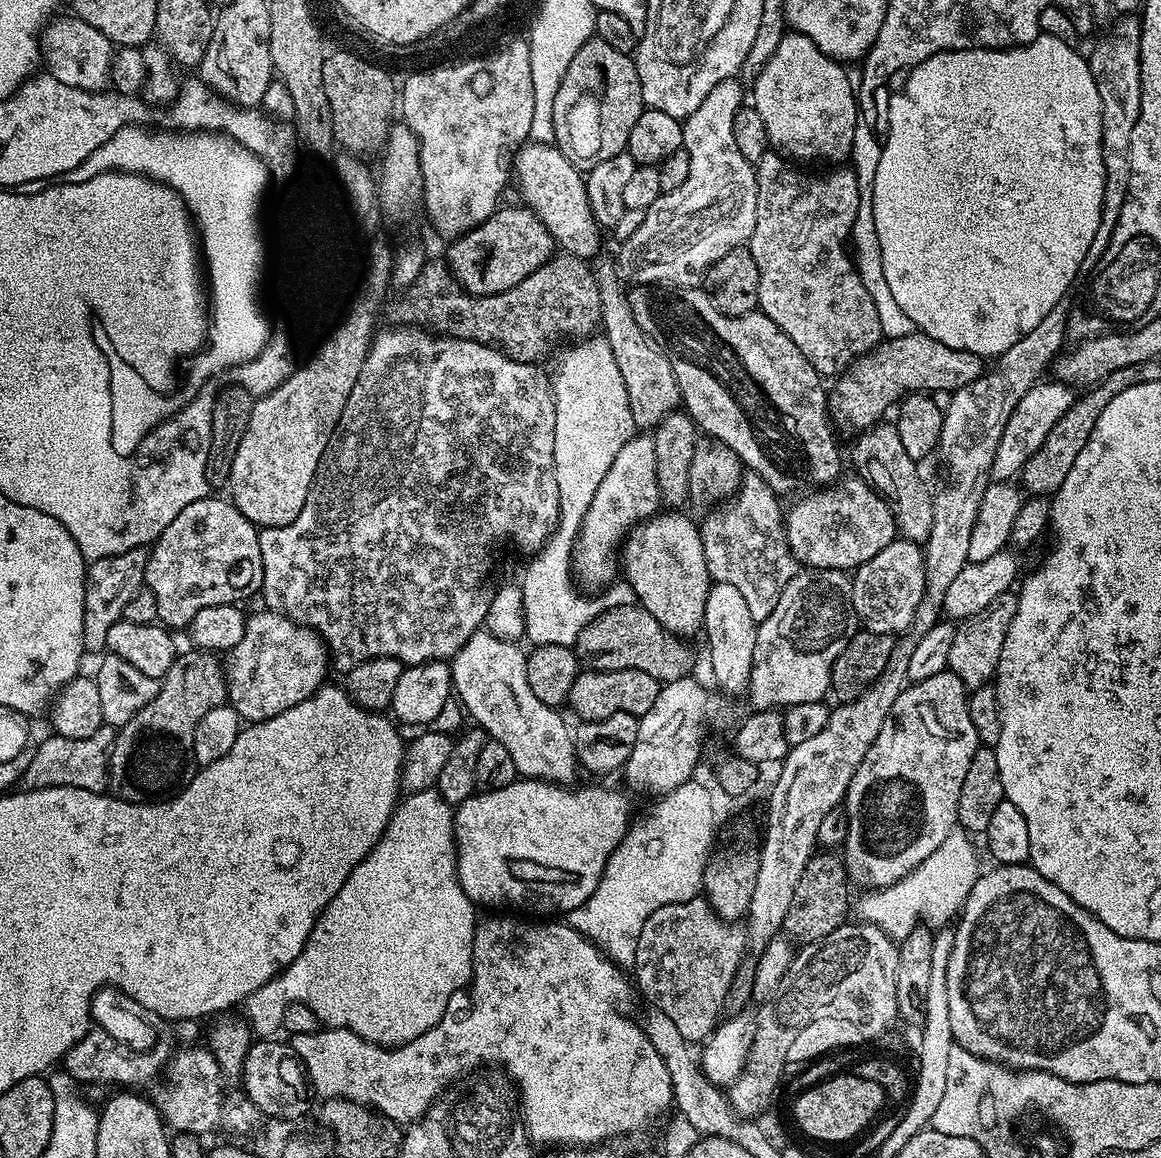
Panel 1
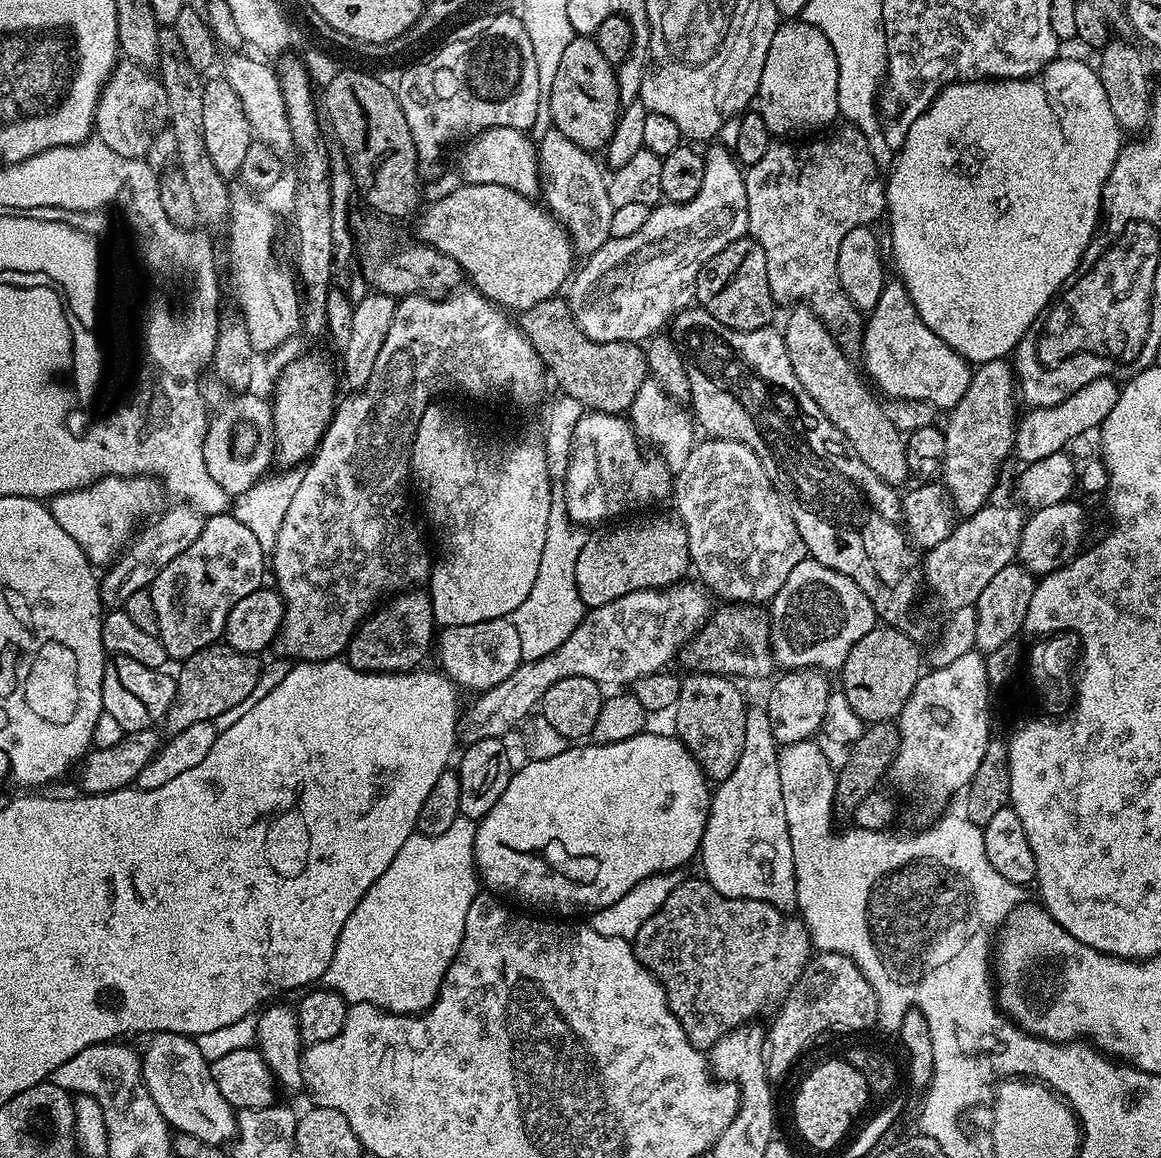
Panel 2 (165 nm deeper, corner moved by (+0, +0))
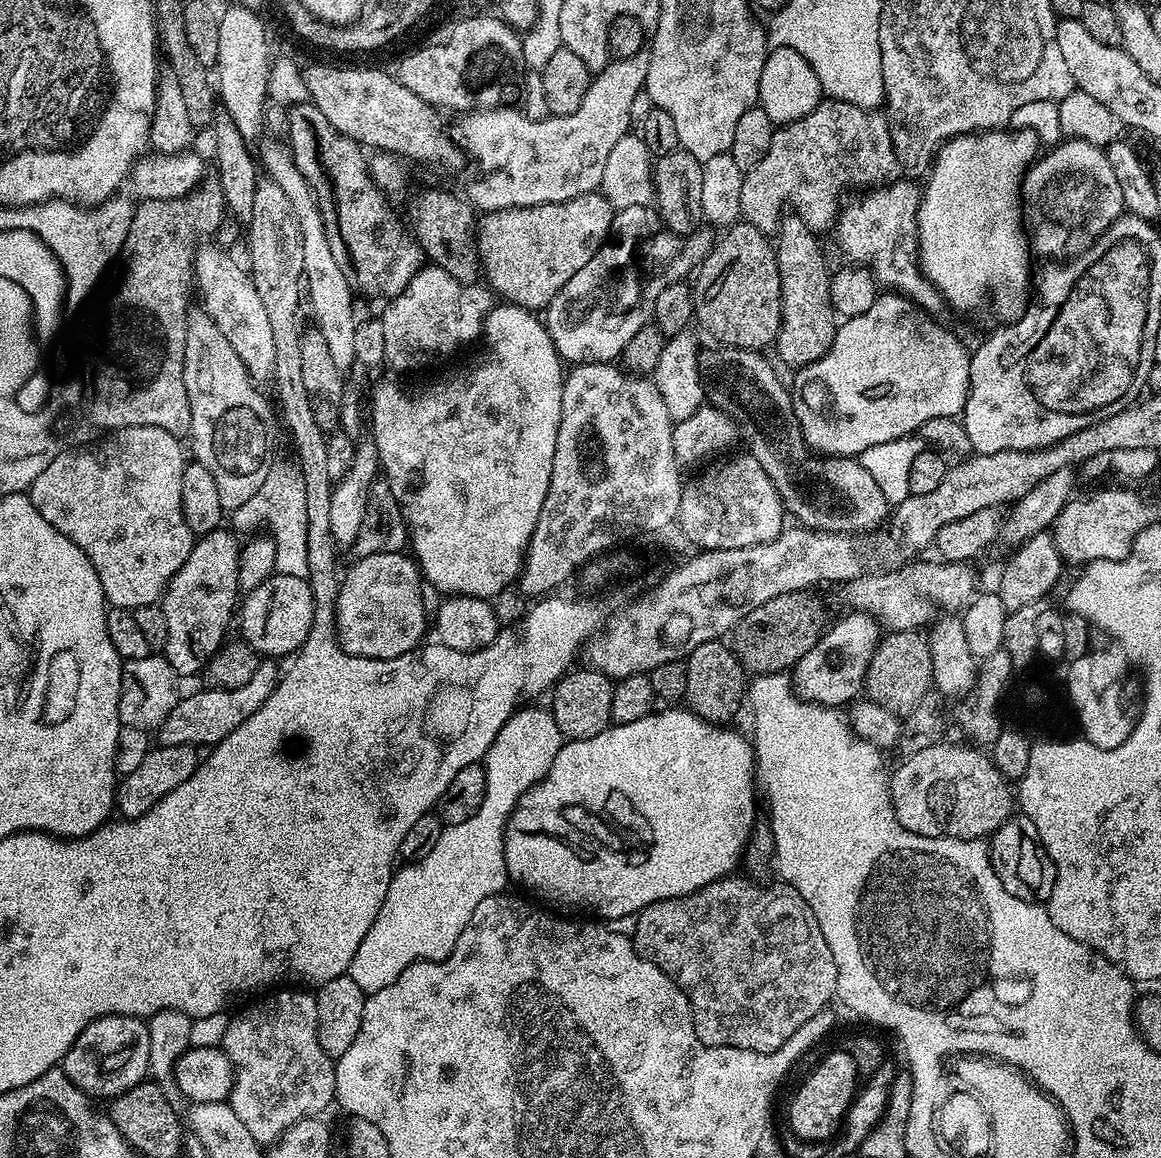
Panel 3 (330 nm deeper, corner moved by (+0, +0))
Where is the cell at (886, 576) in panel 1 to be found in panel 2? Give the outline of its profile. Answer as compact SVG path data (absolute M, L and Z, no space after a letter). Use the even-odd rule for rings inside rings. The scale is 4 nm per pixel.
M995 504L980 508L973 516L961 519L953 528L950 538L927 549L925 556L928 557L925 560L923 557L924 576L928 579L929 586L936 591L937 598L945 604L945 609L975 604L978 594L986 590L990 578L994 578L994 574L998 574L1002 566L1017 559L1026 519L1025 509Z

